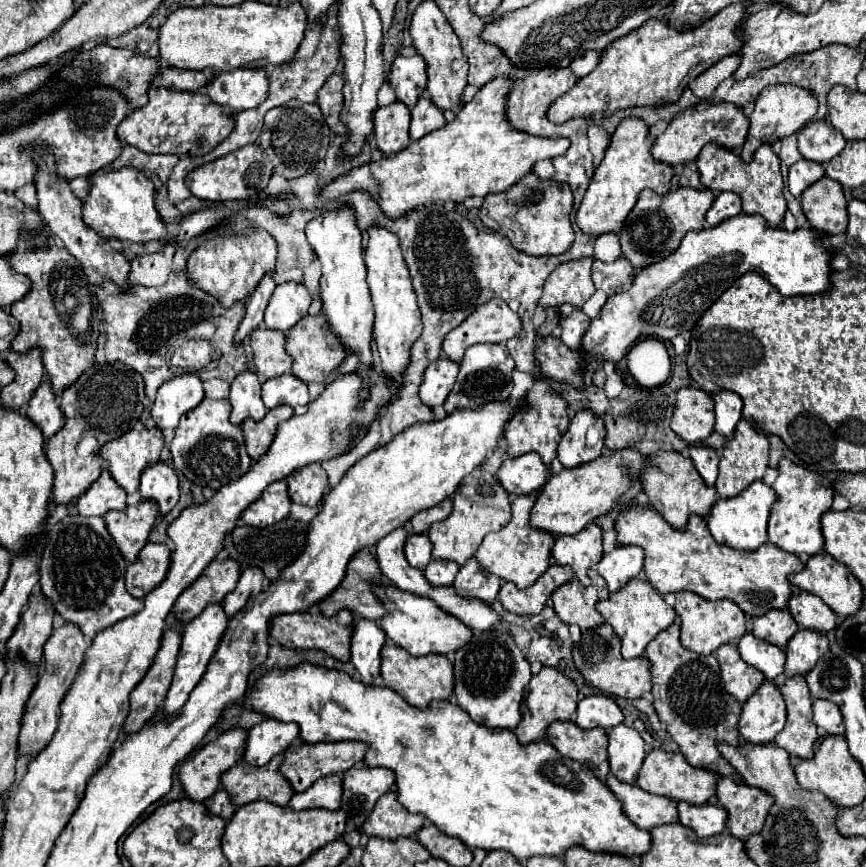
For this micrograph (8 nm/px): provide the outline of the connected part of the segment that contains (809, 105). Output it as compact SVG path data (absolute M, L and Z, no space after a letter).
M769 86L769 88L765 88L757 96L755 110L749 116L751 126L749 126L747 142L743 144L739 156L743 158L743 162L749 162L761 144L771 144L773 140L781 140L781 138L787 138L787 136L799 132L815 116L815 112L817 112L817 100L805 88L797 88L797 86Z

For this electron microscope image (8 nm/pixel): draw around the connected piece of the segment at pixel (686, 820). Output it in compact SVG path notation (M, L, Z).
M677 802L677 810L679 810L679 822L691 828L701 838L725 832L727 812L721 806L713 804L693 806L687 802Z

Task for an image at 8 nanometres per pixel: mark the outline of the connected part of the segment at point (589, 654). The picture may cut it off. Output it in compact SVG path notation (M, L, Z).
M603 624L597 630L583 632L581 644L573 650L573 660L577 670L585 676L587 684L603 694L613 694L621 698L641 698L645 692L651 690L651 672L649 672L649 660L645 658L633 658L625 660L621 658L621 642L613 628L609 624Z

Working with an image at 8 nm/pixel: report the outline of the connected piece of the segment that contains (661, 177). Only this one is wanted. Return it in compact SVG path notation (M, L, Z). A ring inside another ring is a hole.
M625 118L619 122L617 130L611 136L609 148L601 164L597 166L589 188L581 200L575 222L589 236L601 236L607 232L619 232L629 210L635 206L637 196L643 188L649 188L657 194L667 194L671 188L673 168L665 166L651 156L649 128L639 118Z

